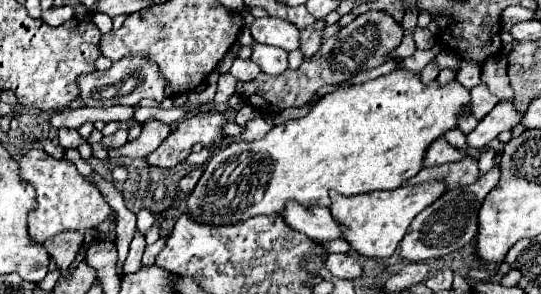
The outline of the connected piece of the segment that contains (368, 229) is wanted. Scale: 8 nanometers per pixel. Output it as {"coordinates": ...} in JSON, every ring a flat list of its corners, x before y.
{"coordinates":[[438,181,424,185,402,185,392,191,372,191,352,197,344,197,342,193,332,193,330,211,332,217,340,223,340,229,344,229,342,239,348,241,348,245,358,255,380,259,380,257,390,257,396,251,412,219,428,205,432,205,442,193,444,193,444,185,440,185]]}

